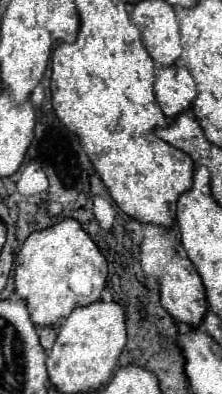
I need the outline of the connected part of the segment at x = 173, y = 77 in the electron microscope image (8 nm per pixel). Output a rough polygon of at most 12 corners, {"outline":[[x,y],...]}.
{"outline":[[157,66],[155,98],[175,118],[197,96],[185,66]]}

